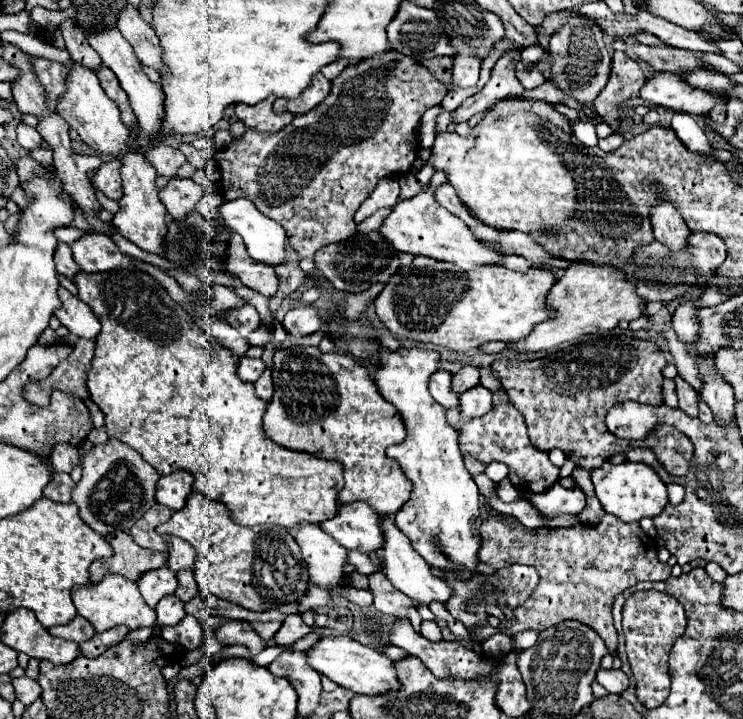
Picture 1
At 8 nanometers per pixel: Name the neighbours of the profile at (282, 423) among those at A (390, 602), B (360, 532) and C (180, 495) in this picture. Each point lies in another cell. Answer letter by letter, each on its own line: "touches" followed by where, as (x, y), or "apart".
A: apart
B: touches (365, 502)
C: apart

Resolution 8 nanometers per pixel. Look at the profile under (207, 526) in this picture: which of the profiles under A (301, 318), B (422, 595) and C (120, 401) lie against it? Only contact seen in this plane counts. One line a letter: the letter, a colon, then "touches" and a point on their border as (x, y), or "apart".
A: apart
B: apart
C: touches (232, 516)

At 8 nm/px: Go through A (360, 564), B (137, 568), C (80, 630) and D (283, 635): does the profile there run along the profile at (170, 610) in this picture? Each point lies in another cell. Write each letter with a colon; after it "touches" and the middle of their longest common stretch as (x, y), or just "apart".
A: apart
B: apart
C: apart
D: apart

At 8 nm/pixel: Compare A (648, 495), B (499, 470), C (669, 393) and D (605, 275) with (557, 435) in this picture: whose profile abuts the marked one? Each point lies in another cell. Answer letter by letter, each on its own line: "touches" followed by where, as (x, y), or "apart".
A: touches (600, 466)
B: apart
C: touches (661, 391)
D: touches (604, 333)

